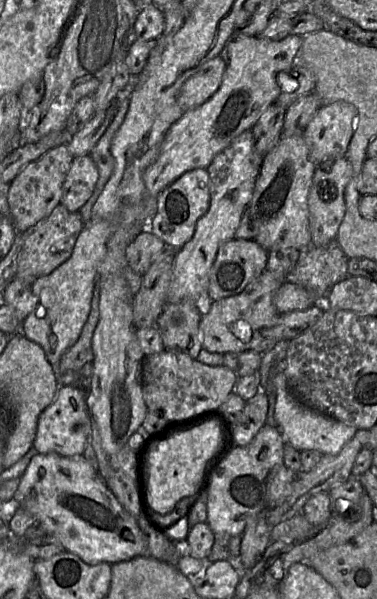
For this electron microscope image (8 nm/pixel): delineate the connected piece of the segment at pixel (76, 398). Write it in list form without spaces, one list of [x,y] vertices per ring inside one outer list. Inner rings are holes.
[[[70,385],[59,386],[57,395],[40,415],[33,447],[40,454],[55,452],[61,456],[82,455],[90,429],[86,393]]]

